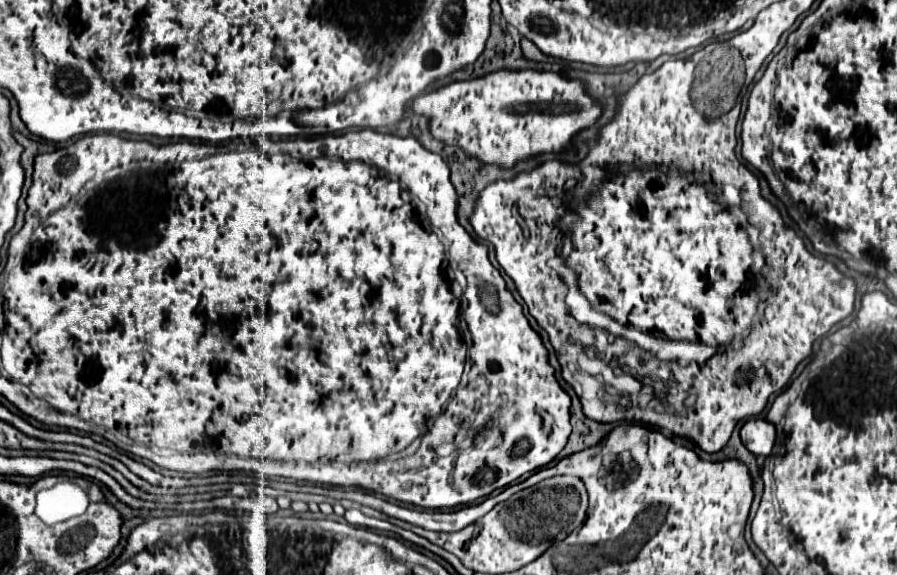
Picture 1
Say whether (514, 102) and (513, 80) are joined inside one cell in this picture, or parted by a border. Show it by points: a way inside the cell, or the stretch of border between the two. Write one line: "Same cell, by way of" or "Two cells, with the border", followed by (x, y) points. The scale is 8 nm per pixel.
Same cell, by way of (505, 88)

